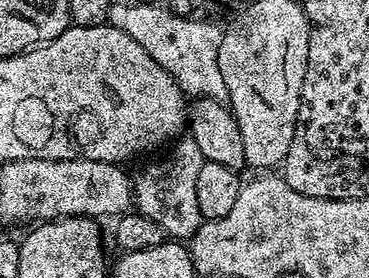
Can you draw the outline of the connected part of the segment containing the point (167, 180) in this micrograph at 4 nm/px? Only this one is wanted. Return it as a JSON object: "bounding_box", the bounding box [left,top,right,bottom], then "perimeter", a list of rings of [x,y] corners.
{"bounding_box":[133,136,205,240],"perimeter":[[[189,136],[180,137],[171,148],[168,158],[159,158],[141,167],[139,175],[134,175],[133,206],[138,213],[161,224],[164,235],[175,240],[189,240],[205,221],[201,208],[197,208],[197,172],[201,172],[201,164],[205,160],[201,156],[201,148],[197,148]]]}

